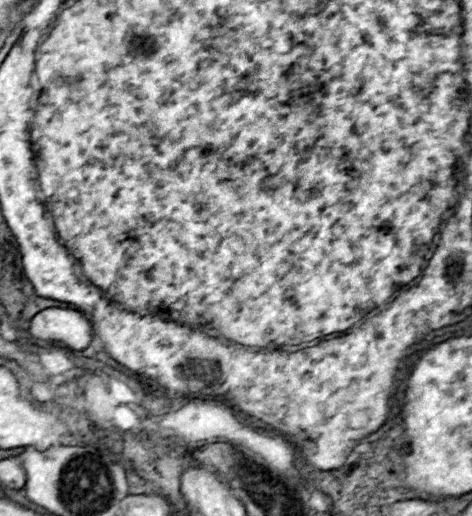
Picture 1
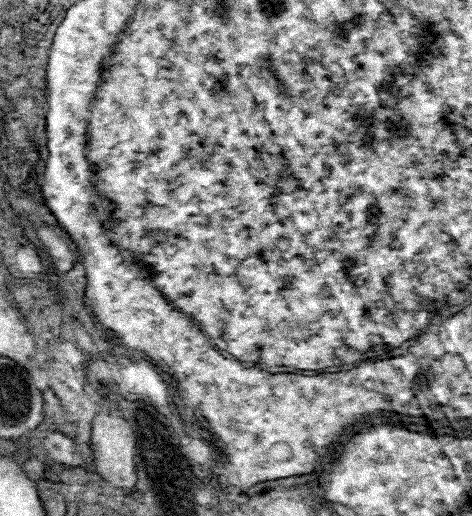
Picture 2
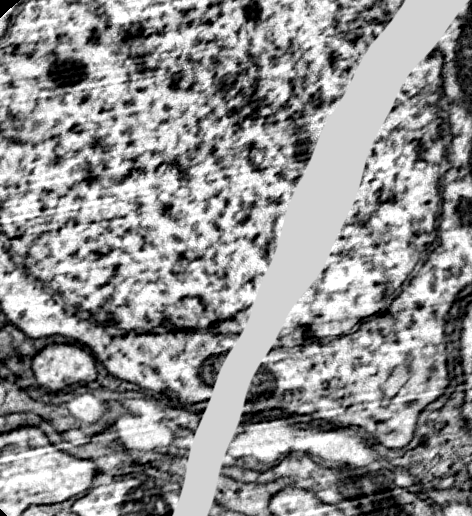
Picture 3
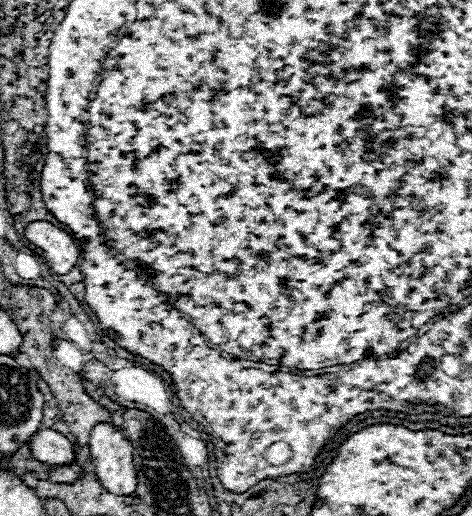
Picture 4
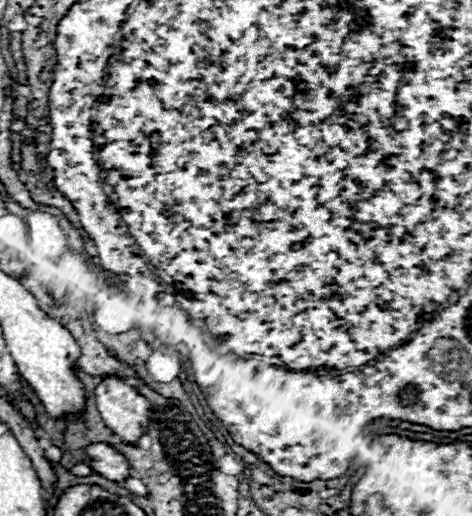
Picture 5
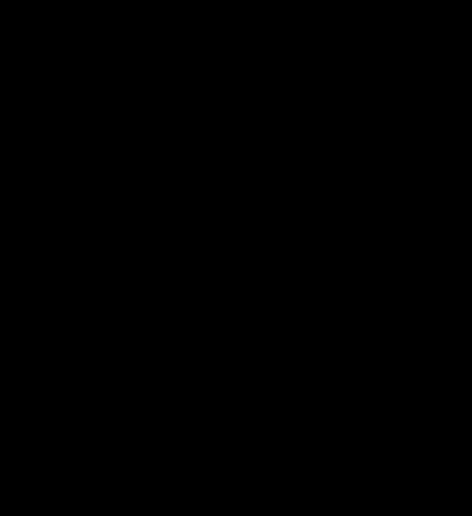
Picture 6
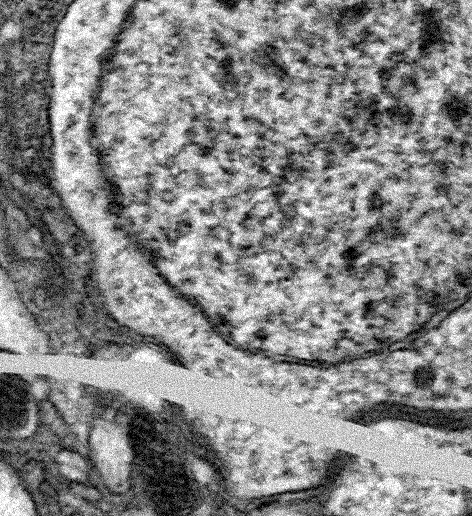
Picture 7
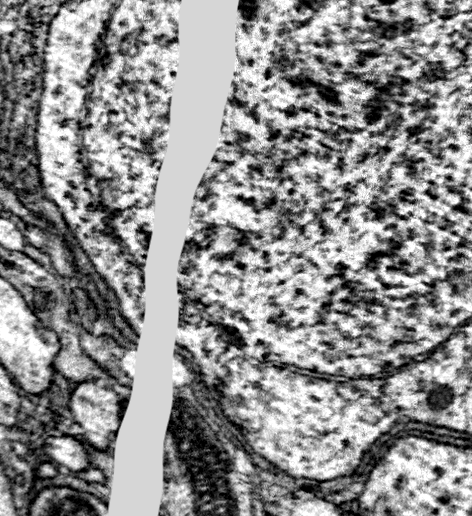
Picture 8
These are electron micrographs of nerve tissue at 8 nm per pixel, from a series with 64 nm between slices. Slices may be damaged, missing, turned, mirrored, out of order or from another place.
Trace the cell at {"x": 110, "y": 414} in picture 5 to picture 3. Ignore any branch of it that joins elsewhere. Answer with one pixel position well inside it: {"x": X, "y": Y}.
{"x": 303, "y": 512}

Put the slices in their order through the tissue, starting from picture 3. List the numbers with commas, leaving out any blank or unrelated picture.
3, 1, 4, 2, 7, 8, 5

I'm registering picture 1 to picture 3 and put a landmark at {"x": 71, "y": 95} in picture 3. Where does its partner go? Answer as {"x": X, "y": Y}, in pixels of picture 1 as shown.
{"x": 139, "y": 69}

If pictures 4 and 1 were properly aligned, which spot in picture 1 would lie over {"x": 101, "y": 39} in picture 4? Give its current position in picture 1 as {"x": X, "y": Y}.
{"x": 20, "y": 119}

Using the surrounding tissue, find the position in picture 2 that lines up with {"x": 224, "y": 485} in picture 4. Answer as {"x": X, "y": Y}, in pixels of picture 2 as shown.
{"x": 224, "y": 485}

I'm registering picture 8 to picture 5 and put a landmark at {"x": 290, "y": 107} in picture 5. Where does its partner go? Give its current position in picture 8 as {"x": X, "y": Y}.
{"x": 318, "y": 114}

